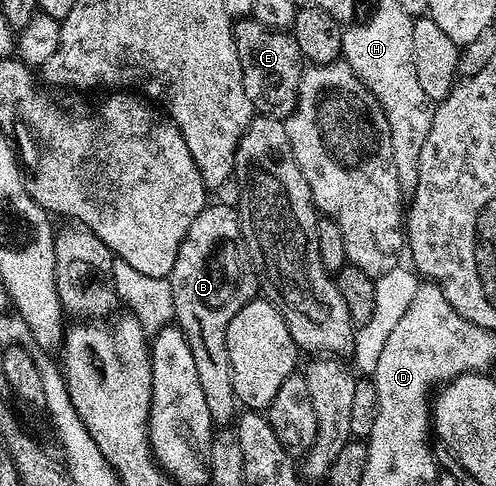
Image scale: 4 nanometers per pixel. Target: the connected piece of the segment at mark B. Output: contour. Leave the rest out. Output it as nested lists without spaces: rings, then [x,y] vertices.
[[[210,202],[203,212],[196,214],[196,222],[188,226],[188,234],[180,246],[180,254],[176,254],[176,266],[172,266],[168,279],[172,286],[174,320],[188,338],[188,346],[192,346],[192,358],[196,358],[196,374],[200,374],[200,390],[204,390],[204,398],[208,402],[208,414],[214,419],[215,425],[221,426],[230,419],[231,423],[236,416],[236,401],[232,386],[232,366],[226,345],[228,322],[232,322],[239,310],[260,292],[258,273],[250,264],[238,213],[231,205]]]

